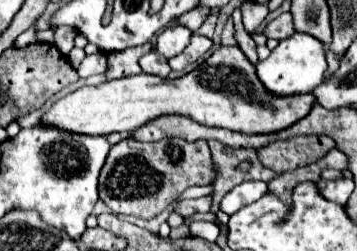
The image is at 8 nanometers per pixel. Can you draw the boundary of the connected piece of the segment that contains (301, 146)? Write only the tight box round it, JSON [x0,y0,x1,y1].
[257,136,333,174]

